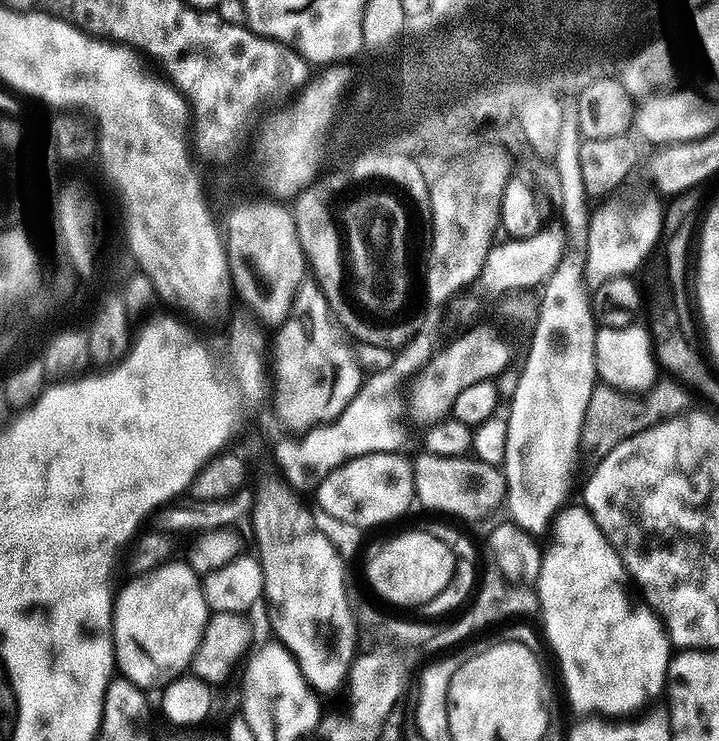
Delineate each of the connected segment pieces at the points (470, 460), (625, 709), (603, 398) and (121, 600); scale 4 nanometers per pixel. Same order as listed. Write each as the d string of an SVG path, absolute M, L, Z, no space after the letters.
M426 451L419 453L420 457L413 459L413 490L415 492L415 503L429 508L432 512L445 512L445 517L457 516L460 520L480 520L488 516L496 507L505 503L508 491L504 481L504 473L495 464L487 464L473 458L471 455L459 456L458 458L442 458Z
M572 507L561 508L550 525L552 541L544 548L542 570L534 585L540 599L538 616L544 619L544 636L560 663L560 676L564 679L573 710L581 712L579 715L584 718L628 718L647 709L655 696L665 695L668 664L674 649L668 642L668 634L659 616L643 602L632 605L632 596L628 593L628 571L620 555L602 534L598 522L587 508Z
M671 378L657 379L656 383L643 394L620 392L616 388L596 386L590 395L590 402L586 408L584 425L581 428L580 449L583 463L591 466L597 464L618 442L626 442L634 434L646 430L663 420L675 416L682 416L693 407L693 397L689 389L679 380Z
M173 558L169 562L160 564L148 572L142 572L132 576L133 580L124 589L117 591L112 605L112 645L116 651L116 666L119 675L125 676L130 682L145 690L163 690L172 680L185 675L191 669L194 650L198 650L198 642L202 642L202 634L206 630L206 622L210 615L210 609L204 597L204 586L201 573L196 572L183 559Z

